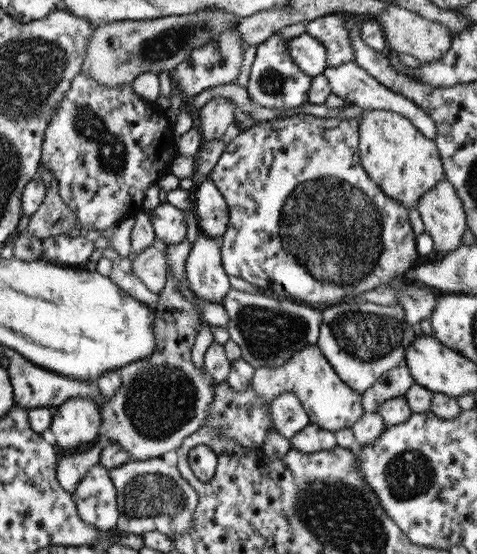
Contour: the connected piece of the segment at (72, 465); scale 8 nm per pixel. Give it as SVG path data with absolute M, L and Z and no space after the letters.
M103 438L95 447L84 453L77 452L74 455L62 457L56 468L56 477L61 488L73 494L89 469L99 463L101 449L111 443L107 438Z

